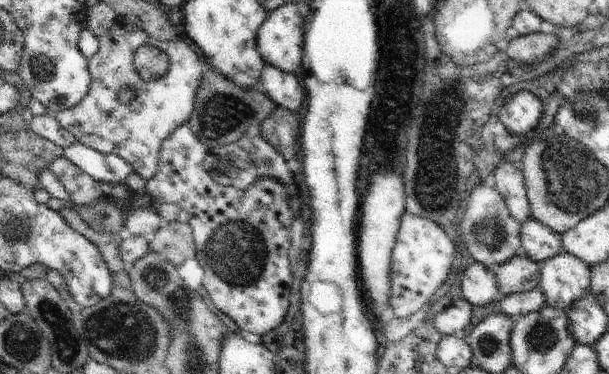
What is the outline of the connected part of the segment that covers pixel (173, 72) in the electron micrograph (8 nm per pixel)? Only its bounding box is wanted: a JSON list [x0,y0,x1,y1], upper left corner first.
[55,16,210,180]

